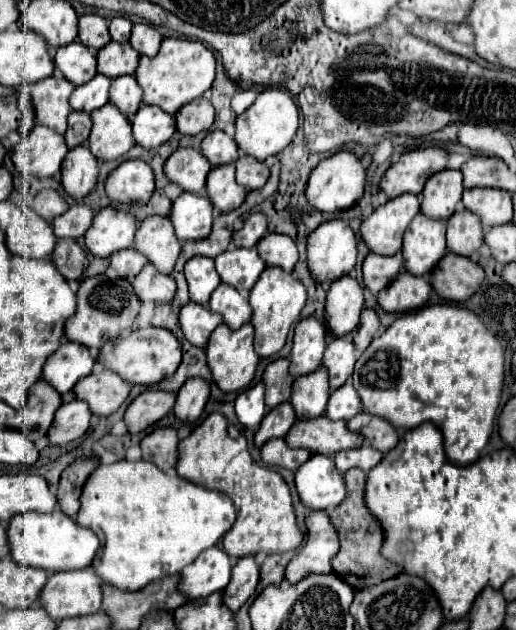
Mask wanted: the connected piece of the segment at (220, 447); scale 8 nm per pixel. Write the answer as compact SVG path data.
M211 412L185 440L179 442L177 474L191 482L199 482L201 486L219 488L225 494L231 494L239 518L227 532L227 538L223 538L227 554L235 558L257 554L261 550L267 554L279 554L295 550L303 542L303 532L297 526L293 510L293 498L283 476L251 458L243 432L223 414Z

